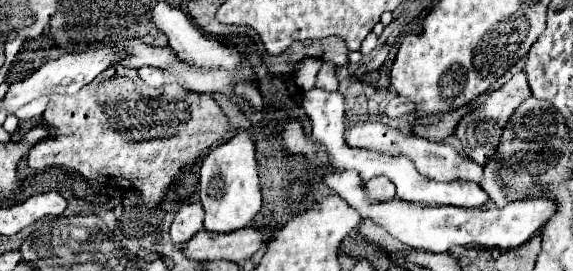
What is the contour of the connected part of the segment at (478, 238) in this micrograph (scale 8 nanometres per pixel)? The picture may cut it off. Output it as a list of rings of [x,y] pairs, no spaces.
[[[328,169],[324,173],[324,185],[334,189],[348,205],[352,205],[362,219],[372,219],[374,223],[386,227],[386,231],[400,239],[402,243],[416,247],[416,249],[426,249],[432,253],[448,253],[456,245],[468,245],[468,247],[498,247],[502,251],[520,247],[526,243],[530,237],[534,237],[540,227],[554,215],[556,203],[554,199],[538,197],[538,199],[520,199],[514,203],[508,203],[502,209],[462,209],[462,207],[418,207],[412,203],[406,203],[398,197],[384,201],[384,203],[370,203],[362,195],[362,181],[356,171],[332,171]]]

